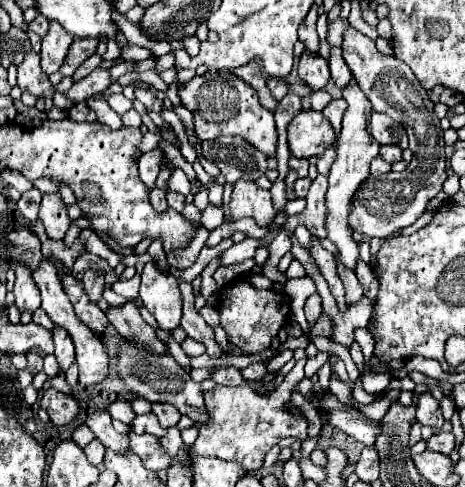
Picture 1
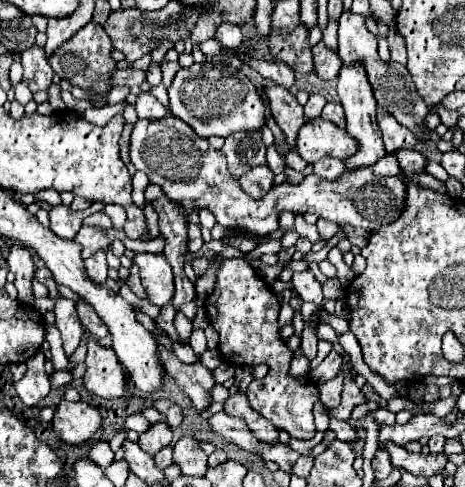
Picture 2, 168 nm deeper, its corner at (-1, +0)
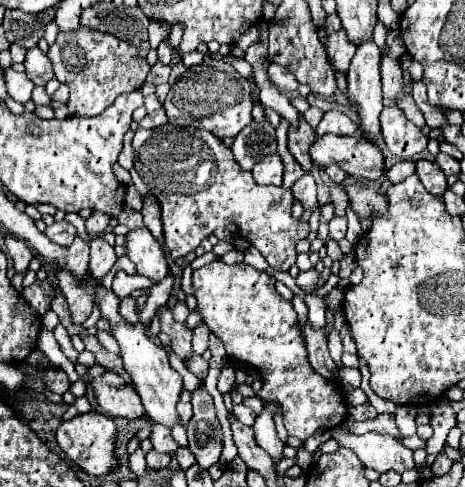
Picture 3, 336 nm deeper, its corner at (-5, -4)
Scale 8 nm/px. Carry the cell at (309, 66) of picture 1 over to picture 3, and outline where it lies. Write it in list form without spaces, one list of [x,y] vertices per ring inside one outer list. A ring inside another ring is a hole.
[[[339,30],[339,32],[331,34],[327,38],[327,42],[325,42],[325,50],[327,50],[327,56],[329,56],[331,66],[335,70],[339,70],[339,72],[345,74],[349,70],[349,62],[353,58],[353,54],[355,54],[355,46],[347,42],[345,32]]]

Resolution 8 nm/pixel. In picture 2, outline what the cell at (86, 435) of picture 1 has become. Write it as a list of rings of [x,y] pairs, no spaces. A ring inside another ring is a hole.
[[[95,442],[91,448],[89,448],[89,458],[95,462],[95,464],[99,464],[101,468],[107,468],[107,466],[111,466],[115,460],[115,454],[113,454],[113,450],[109,448],[109,444],[107,442]]]

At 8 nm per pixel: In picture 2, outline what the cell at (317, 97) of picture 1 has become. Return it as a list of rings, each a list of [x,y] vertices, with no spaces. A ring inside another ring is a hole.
[[[311,94],[309,96],[309,102],[305,104],[305,118],[307,120],[319,118],[319,114],[321,114],[321,110],[323,110],[325,104],[327,104],[327,100],[321,94]]]

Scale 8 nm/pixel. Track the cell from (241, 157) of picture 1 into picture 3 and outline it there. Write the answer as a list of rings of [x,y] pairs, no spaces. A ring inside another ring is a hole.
[[[251,122],[237,134],[231,152],[243,170],[251,170],[261,158],[273,154],[275,148],[275,128],[269,122]]]

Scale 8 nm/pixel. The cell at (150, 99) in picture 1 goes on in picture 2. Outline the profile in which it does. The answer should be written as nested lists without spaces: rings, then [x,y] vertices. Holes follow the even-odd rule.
[[[147,92],[139,94],[135,110],[139,118],[165,118],[167,116],[167,108],[153,94],[147,94]]]

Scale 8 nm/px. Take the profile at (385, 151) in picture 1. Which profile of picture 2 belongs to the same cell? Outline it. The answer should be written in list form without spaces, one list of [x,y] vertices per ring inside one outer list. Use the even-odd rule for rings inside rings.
[[[397,150],[395,156],[397,156],[399,166],[401,166],[403,172],[413,172],[413,174],[425,172],[427,160],[425,160],[423,154],[419,154],[419,152],[415,152],[415,150]]]

